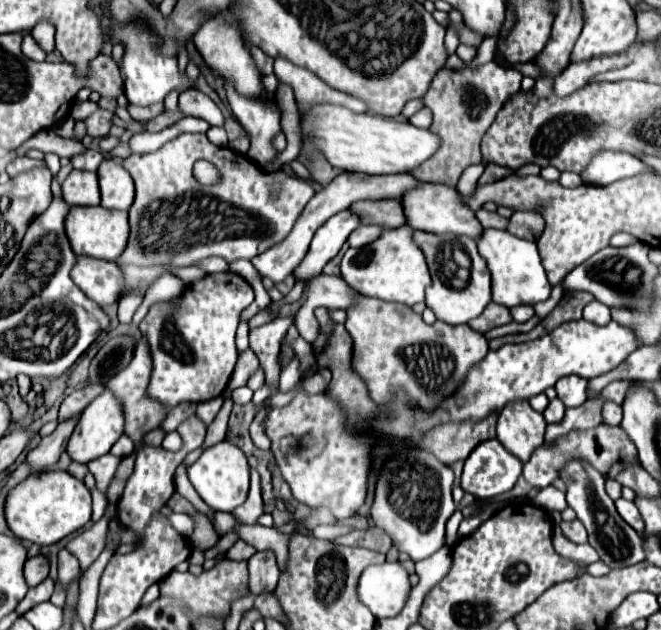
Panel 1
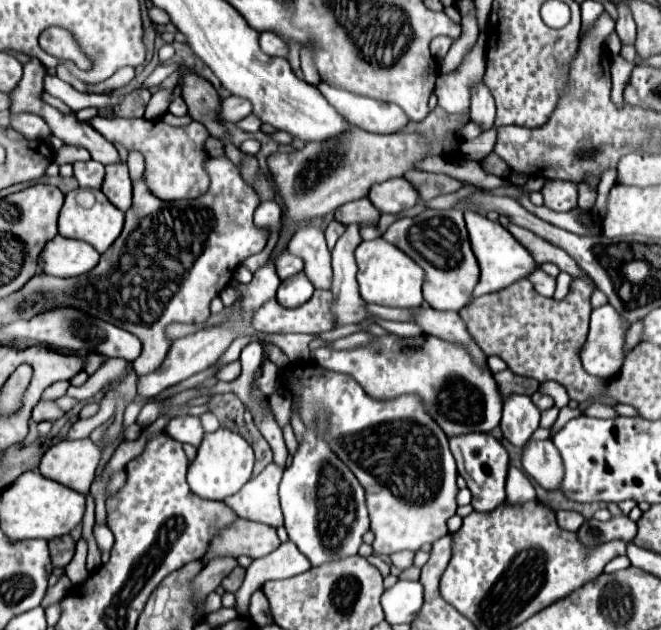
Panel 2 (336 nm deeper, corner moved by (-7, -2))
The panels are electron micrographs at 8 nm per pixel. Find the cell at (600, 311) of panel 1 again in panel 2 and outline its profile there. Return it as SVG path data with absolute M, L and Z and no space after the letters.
M609 303L593 309L589 337L581 351L581 363L589 375L601 379L617 375L623 365L625 331L623 319Z

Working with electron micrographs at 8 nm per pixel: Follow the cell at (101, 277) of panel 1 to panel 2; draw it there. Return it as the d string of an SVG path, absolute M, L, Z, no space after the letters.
M55 235L43 249L45 273L53 277L79 277L99 263L99 253L85 241Z

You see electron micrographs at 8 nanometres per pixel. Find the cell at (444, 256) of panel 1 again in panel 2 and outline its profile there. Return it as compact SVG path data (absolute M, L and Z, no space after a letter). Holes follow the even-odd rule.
M425 209L419 217L403 217L397 219L383 235L385 241L393 243L401 251L405 251L417 265L425 271L423 297L425 301L439 311L459 311L463 309L471 297L473 289L479 283L479 263L471 253L469 233L465 229L463 211L459 209ZM467 241L467 253L461 249Z

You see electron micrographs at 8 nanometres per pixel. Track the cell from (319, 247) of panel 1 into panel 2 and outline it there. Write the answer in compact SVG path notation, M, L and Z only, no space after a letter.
M299 273L287 281L281 281L281 285L277 289L277 301L283 307L299 307L311 299L313 291L315 291L315 287L307 279L307 275Z

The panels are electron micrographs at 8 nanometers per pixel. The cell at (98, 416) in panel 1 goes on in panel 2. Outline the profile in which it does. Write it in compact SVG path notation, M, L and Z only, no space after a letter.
M89 437L77 441L61 441L53 445L41 459L41 475L63 483L79 493L90 491L95 471L101 461L101 447Z

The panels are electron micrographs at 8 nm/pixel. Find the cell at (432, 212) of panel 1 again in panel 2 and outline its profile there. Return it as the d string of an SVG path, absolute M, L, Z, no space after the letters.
M397 177L373 185L367 197L381 213L401 213L419 201L419 191L405 177Z

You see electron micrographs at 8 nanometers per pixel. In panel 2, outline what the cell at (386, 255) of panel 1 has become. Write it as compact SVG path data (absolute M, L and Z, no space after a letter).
M377 237L373 241L361 241L361 245L355 249L357 259L357 281L359 281L359 293L367 303L377 303L385 307L419 307L423 303L421 285L425 279L423 269L407 257L403 251L399 251L395 245L387 243L383 237Z

